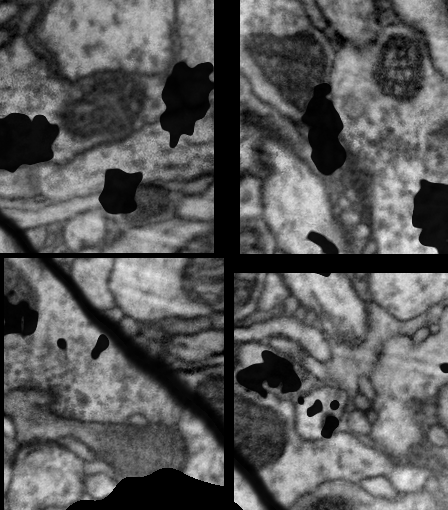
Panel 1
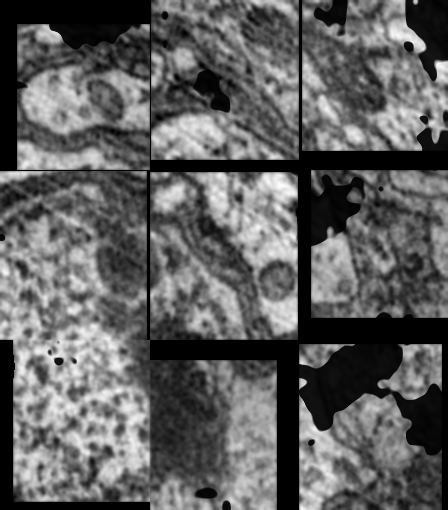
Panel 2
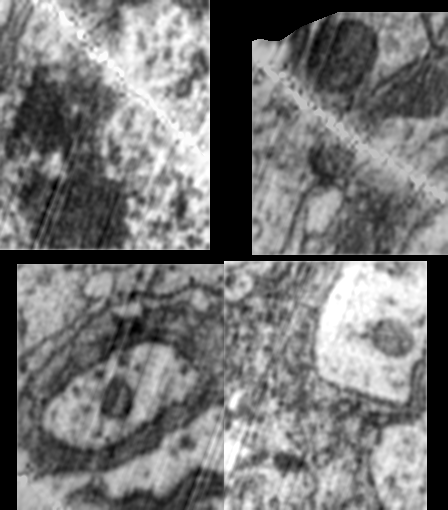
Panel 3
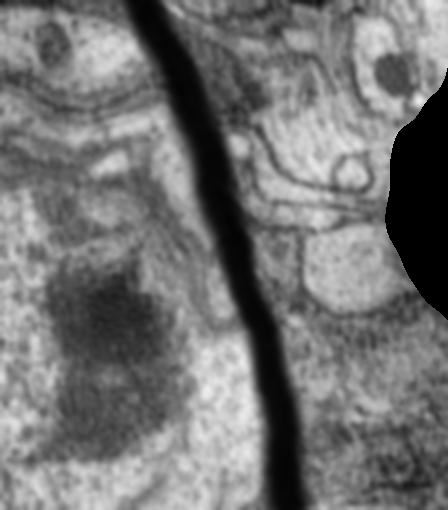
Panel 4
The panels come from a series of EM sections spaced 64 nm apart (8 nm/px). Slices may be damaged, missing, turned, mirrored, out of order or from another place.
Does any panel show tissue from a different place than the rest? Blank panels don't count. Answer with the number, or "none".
1

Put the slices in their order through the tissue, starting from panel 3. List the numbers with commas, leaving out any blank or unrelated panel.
3, 4, 2

